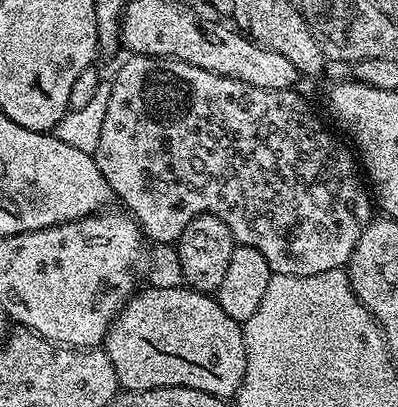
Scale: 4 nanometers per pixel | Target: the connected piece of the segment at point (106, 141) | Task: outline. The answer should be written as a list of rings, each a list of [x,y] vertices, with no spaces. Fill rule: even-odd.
[[[132,55],[127,59],[129,61],[117,71],[116,78],[111,78],[110,103],[106,103],[106,119],[102,119],[102,139],[98,139],[94,156],[106,183],[112,188],[115,200],[117,202],[120,200],[125,205],[121,206],[140,225],[149,242],[175,243],[179,241],[182,231],[186,231],[186,227],[195,217],[209,213],[222,219],[222,223],[230,227],[237,245],[254,247],[254,251],[259,251],[265,257],[266,263],[270,263],[273,274],[309,277],[322,275],[322,271],[344,269],[347,266],[358,239],[362,239],[362,231],[369,221],[373,220],[374,201],[358,172],[357,162],[349,146],[347,144],[344,146],[338,138],[332,137],[331,131],[316,118],[315,111],[310,106],[304,105],[303,99],[298,95],[299,92],[291,89],[270,91],[262,87],[250,87],[250,83],[242,83],[238,79],[202,71],[202,67],[176,61],[173,57]]]

